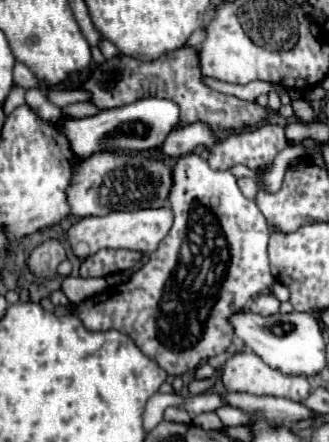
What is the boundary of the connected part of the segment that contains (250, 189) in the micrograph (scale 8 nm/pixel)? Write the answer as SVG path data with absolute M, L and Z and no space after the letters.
M241 177L241 179L239 179L239 187L241 187L241 193L243 193L247 199L255 199L255 197L257 197L257 183L255 183L255 179Z

